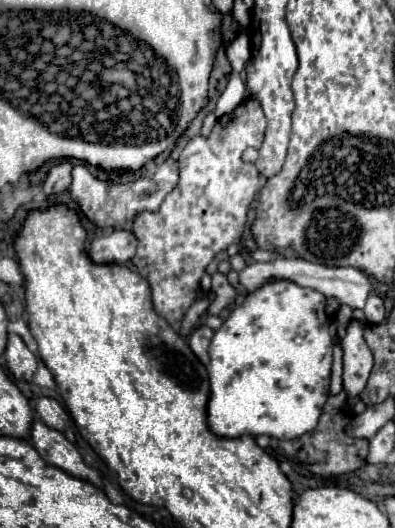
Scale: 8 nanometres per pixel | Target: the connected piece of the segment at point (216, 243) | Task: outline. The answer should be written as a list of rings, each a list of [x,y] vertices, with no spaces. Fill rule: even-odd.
[[[244,100],[232,114],[218,118],[208,138],[196,136],[182,150],[180,180],[164,198],[160,210],[142,212],[132,222],[138,248],[132,258],[140,276],[150,282],[154,310],[168,324],[184,318],[192,302],[202,296],[200,278],[216,252],[238,244],[246,226],[250,204],[260,186],[254,164],[242,160],[246,148],[260,148],[266,134],[266,118],[256,100]]]

